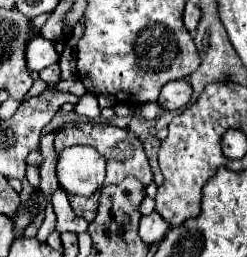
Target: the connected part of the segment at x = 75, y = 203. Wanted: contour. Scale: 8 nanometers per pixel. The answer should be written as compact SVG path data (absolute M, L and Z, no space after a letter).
M94 193L92 197L70 197L70 205L72 205L72 209L78 217L84 217L86 221L92 221L96 217L98 197L100 197L98 193Z

